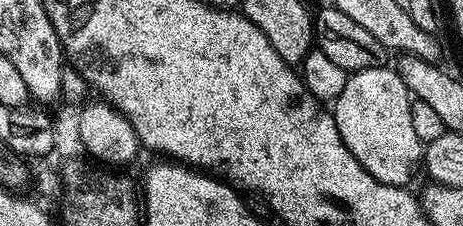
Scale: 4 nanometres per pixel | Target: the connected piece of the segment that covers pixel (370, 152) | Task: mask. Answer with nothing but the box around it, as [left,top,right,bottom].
[332,64,424,186]

